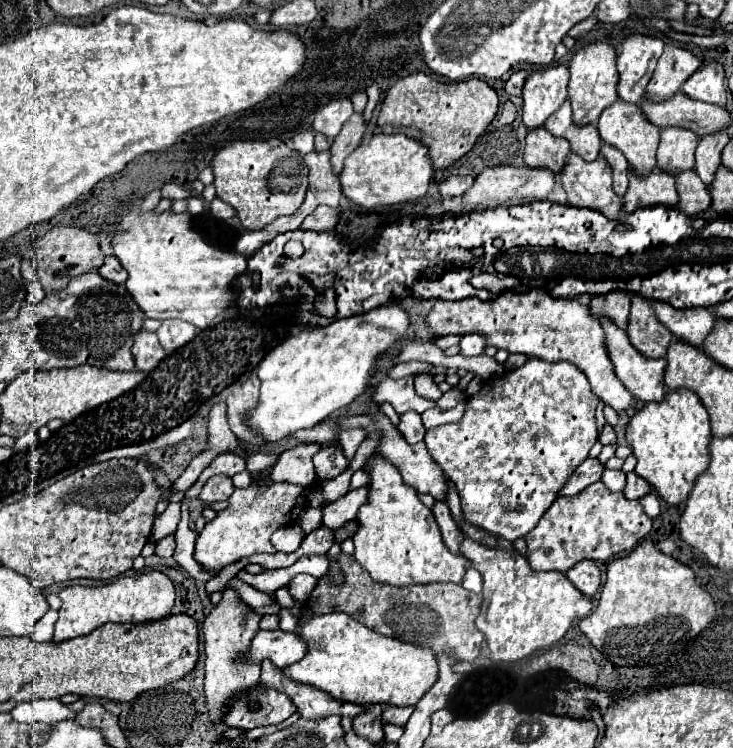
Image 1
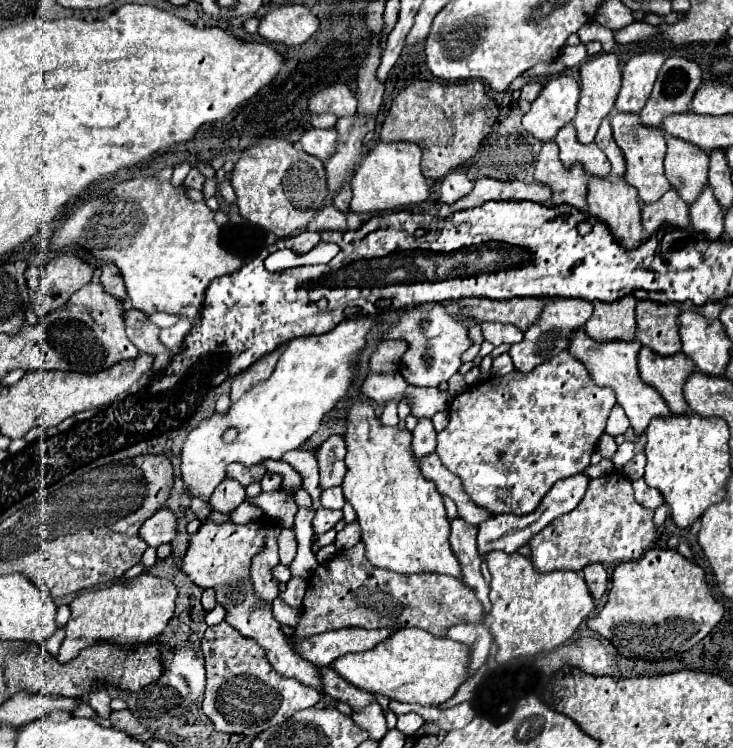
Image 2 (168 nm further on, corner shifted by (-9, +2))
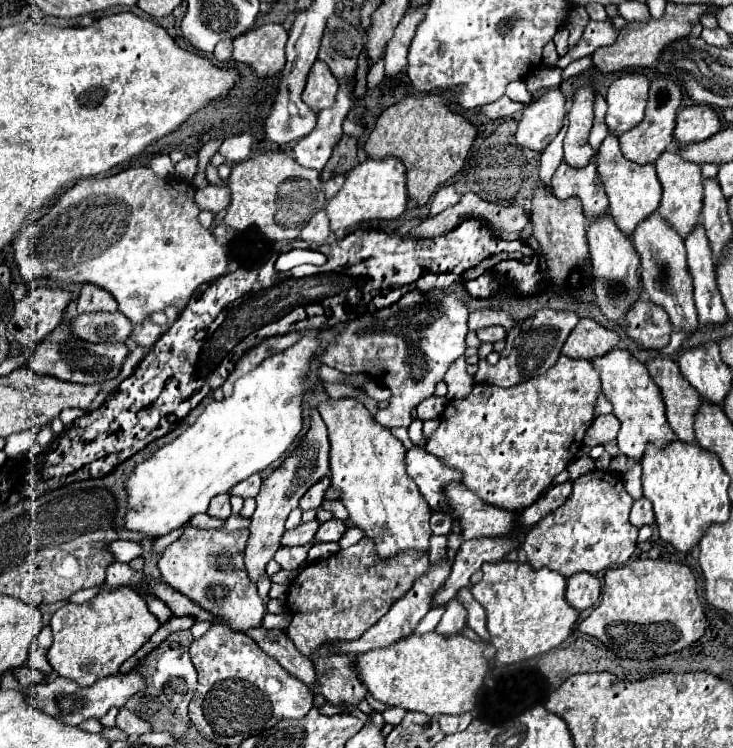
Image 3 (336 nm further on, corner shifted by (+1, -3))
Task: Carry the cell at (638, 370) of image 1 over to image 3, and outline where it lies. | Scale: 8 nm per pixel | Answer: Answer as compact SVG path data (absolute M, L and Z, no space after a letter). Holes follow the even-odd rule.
M656 357L648 361L648 373L652 381L660 387L664 403L666 403L666 417L672 425L676 437L684 443L694 443L694 417L702 407L702 397L682 381L682 373L678 363L670 357Z

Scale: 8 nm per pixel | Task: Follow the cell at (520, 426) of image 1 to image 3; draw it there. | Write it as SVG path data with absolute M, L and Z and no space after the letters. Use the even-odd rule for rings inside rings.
M560 355L556 365L546 373L514 387L498 387L486 383L474 383L470 395L460 401L450 401L440 417L440 427L426 443L426 451L436 455L448 465L454 465L464 473L464 485L474 491L486 503L494 503L502 509L524 511L540 493L546 491L552 479L568 467L574 455L582 447L586 429L594 421L594 401L600 393L600 373L586 359L570 359Z

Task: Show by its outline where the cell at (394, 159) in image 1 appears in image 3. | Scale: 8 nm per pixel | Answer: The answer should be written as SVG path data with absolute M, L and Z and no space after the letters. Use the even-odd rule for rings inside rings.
M388 157L384 161L366 159L358 167L354 167L342 185L342 189L328 201L326 215L330 219L330 229L356 229L370 221L386 221L396 219L406 209L406 169L402 161Z

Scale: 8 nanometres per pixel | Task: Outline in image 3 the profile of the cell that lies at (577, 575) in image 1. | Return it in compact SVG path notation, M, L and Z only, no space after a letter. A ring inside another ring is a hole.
M578 573L568 577L566 585L566 601L576 611L584 611L592 607L600 597L600 581L590 573Z

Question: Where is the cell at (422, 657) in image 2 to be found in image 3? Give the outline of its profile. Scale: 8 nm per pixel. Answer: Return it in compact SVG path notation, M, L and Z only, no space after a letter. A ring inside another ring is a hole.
M436 631L424 635L408 635L388 647L372 649L358 657L358 673L366 689L376 701L388 707L404 707L426 715L458 715L478 707L478 693L488 673L484 657L486 643L466 639L462 635L444 637Z

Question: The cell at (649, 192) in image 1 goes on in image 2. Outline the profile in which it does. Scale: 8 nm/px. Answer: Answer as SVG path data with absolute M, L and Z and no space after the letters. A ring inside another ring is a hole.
M670 188L660 200L642 204L642 226L646 234L656 232L660 224L672 224L678 228L688 226L688 204L676 196L676 190Z

